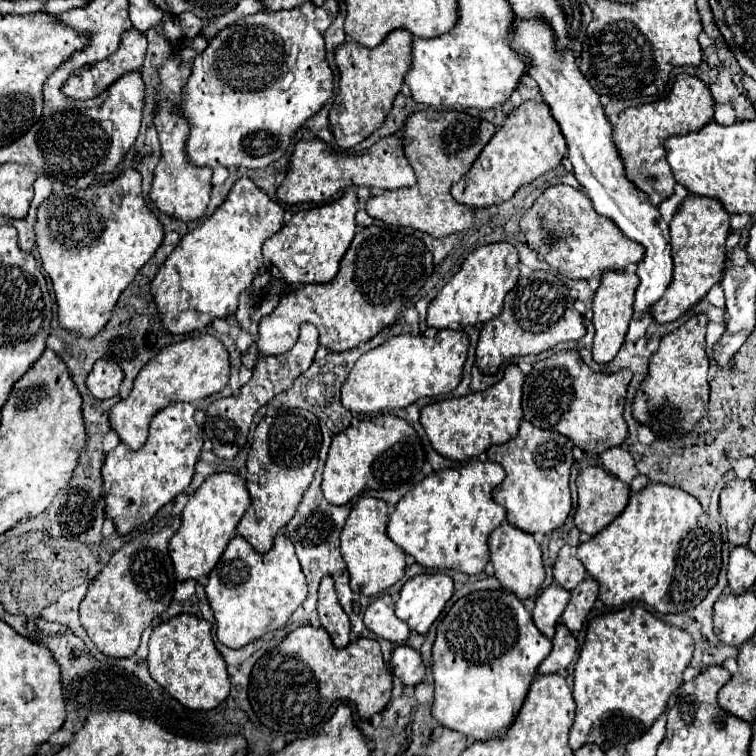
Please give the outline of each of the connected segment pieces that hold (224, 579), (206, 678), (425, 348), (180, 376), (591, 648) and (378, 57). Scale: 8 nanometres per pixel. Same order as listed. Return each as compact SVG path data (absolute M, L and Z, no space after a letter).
M277 534L267 554L257 554L241 536L231 538L205 586L209 606L217 620L217 638L229 648L241 648L263 634L283 628L289 616L307 598L307 582L301 572L293 542Z
M177 614L169 618L167 622L161 622L153 628L149 638L149 672L155 682L163 686L165 692L169 692L175 700L179 700L183 706L193 710L211 710L219 706L229 696L229 676L227 676L227 664L223 656L217 652L211 636L211 624L195 614Z
M439 330L435 338L423 334L399 334L385 344L365 352L349 372L341 388L341 404L351 412L389 412L405 408L423 396L439 396L455 390L461 382L469 350L469 336L463 330Z
M211 334L187 338L165 346L135 378L135 386L125 400L119 400L111 412L111 428L131 450L139 450L147 440L151 418L171 402L197 402L199 398L221 392L229 382L229 352Z
M629 604L617 612L601 614L593 618L587 626L587 638L579 652L579 660L575 664L575 724L569 732L569 744L573 750L579 750L587 742L595 742L603 750L613 746L627 746L629 742L643 736L653 722L665 712L671 694L681 686L683 672L689 666L693 656L693 638L671 624L659 620L649 610L637 604Z
M395 30L377 48L365 48L359 42L345 42L335 50L335 64L341 78L339 94L329 112L329 122L335 142L341 148L357 146L383 124L411 66L411 44L413 34L409 30Z

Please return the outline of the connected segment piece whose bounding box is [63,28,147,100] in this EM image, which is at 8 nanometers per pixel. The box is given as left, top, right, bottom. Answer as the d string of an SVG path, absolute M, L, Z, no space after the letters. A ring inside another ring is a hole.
M135 28L123 34L121 46L109 58L91 64L89 68L79 68L75 76L63 86L63 92L75 100L87 100L99 96L107 86L127 72L137 72L143 64L147 50L147 38Z

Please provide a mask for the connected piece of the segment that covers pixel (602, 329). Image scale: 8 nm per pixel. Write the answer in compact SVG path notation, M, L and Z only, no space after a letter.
M607 270L601 278L601 286L593 298L593 324L595 324L595 340L593 340L593 360L597 364L611 362L629 330L629 320L633 316L633 296L637 290L639 278L633 272L613 272Z

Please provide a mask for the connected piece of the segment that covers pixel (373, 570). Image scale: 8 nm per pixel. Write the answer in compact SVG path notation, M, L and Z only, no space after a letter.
M361 496L353 506L343 532L341 554L351 574L351 590L363 596L377 596L405 574L405 552L387 538L387 504L373 496Z

